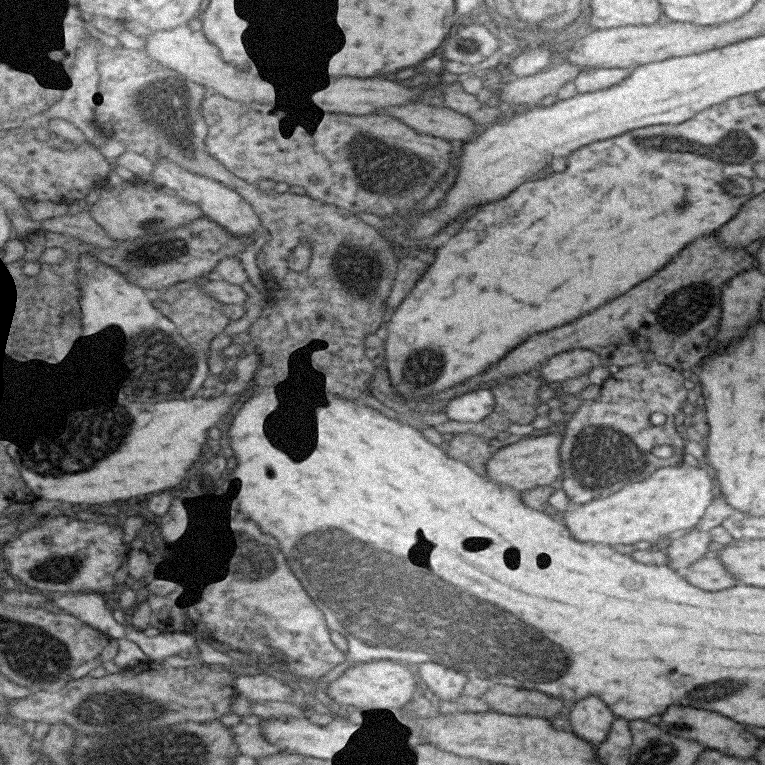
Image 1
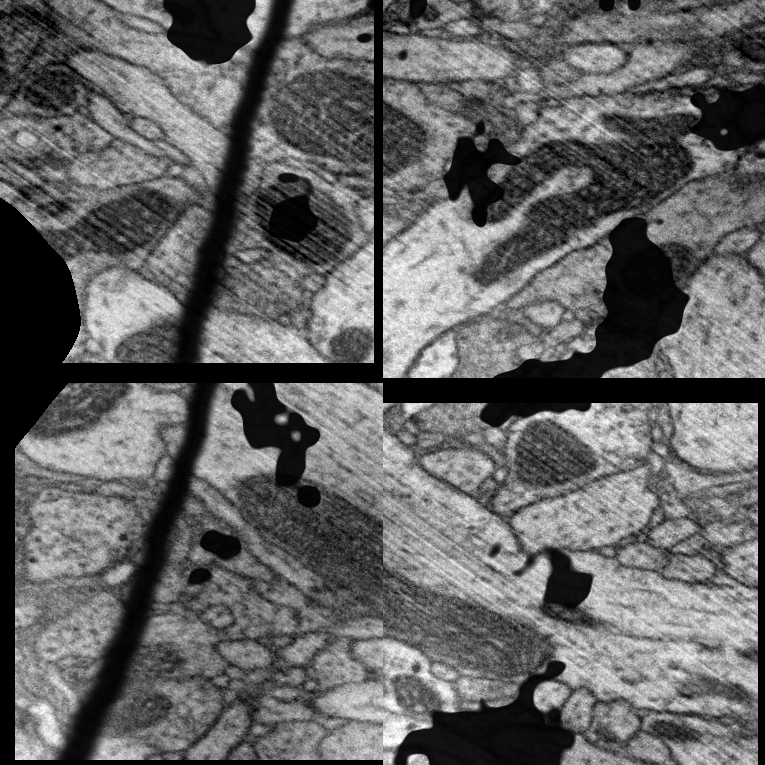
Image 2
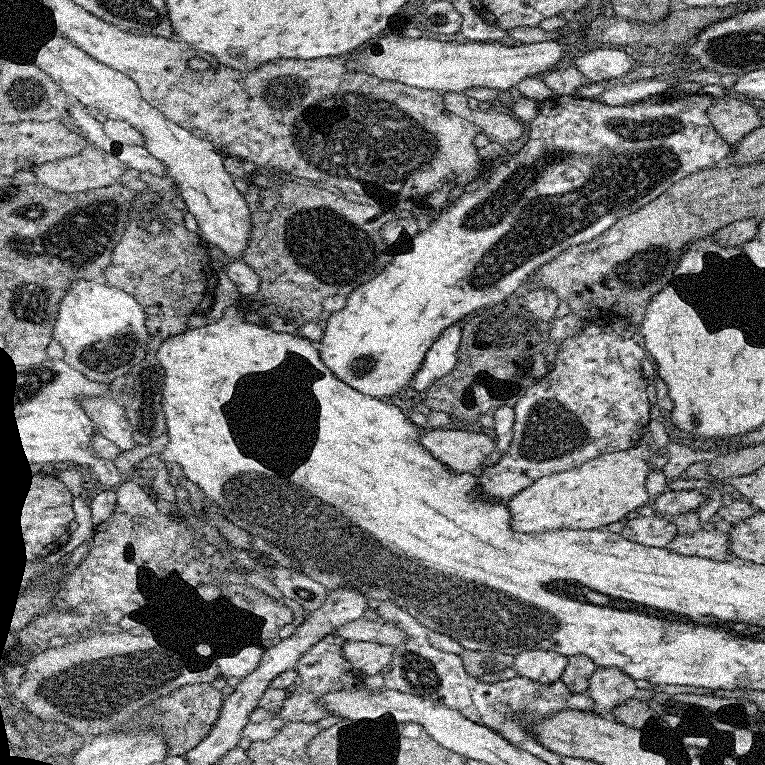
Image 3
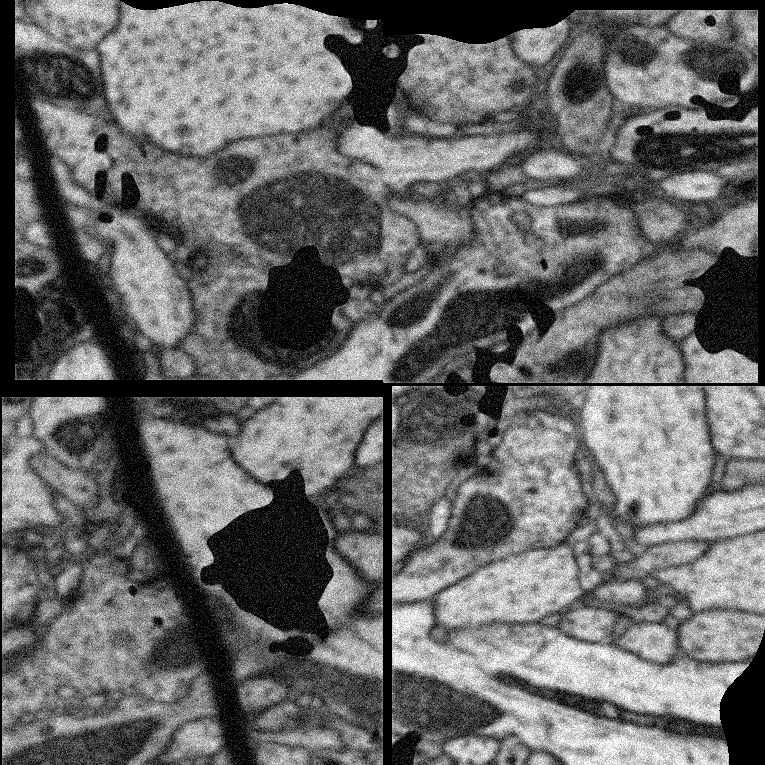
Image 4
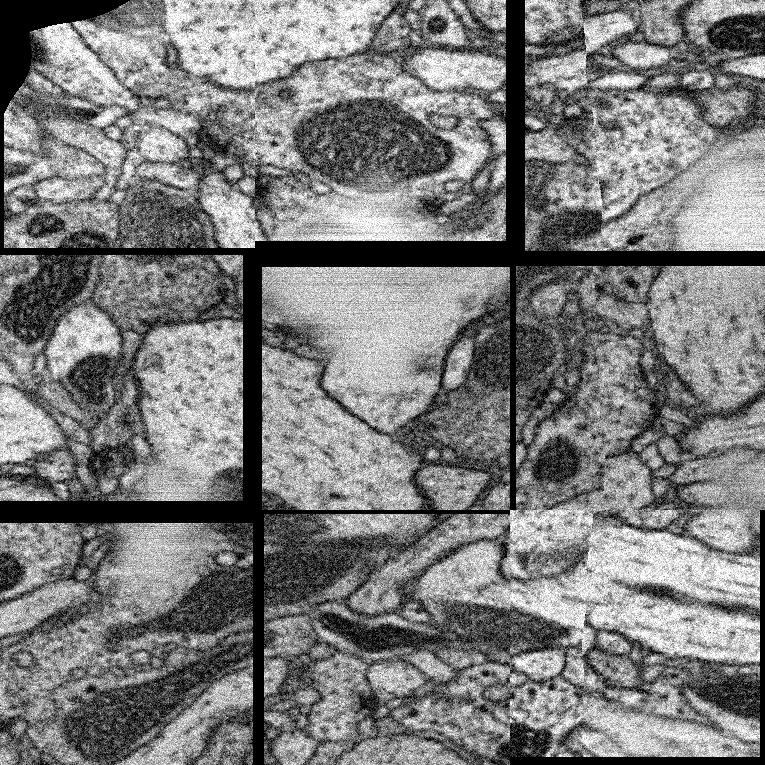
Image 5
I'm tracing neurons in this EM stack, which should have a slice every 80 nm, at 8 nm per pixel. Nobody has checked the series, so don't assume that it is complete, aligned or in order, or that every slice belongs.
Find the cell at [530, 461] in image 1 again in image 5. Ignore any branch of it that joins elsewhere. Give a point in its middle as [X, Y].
[453, 491]

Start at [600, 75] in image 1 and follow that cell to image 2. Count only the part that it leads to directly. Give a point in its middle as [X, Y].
[596, 58]

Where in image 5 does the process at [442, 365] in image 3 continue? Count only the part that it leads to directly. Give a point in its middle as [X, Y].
[462, 360]

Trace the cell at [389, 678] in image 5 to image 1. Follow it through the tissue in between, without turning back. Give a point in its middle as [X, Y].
[382, 684]

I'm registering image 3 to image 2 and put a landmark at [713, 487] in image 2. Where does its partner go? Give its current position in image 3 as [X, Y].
[707, 461]

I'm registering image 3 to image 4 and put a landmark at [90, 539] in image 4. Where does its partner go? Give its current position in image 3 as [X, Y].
[120, 466]

